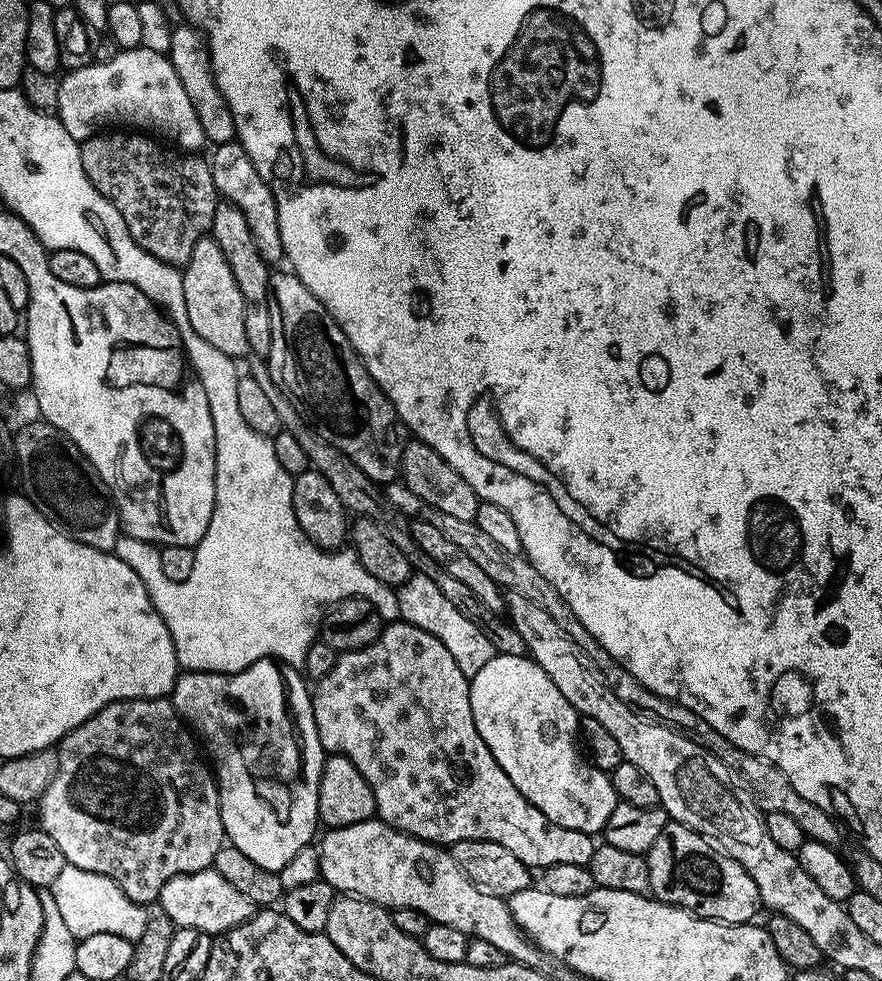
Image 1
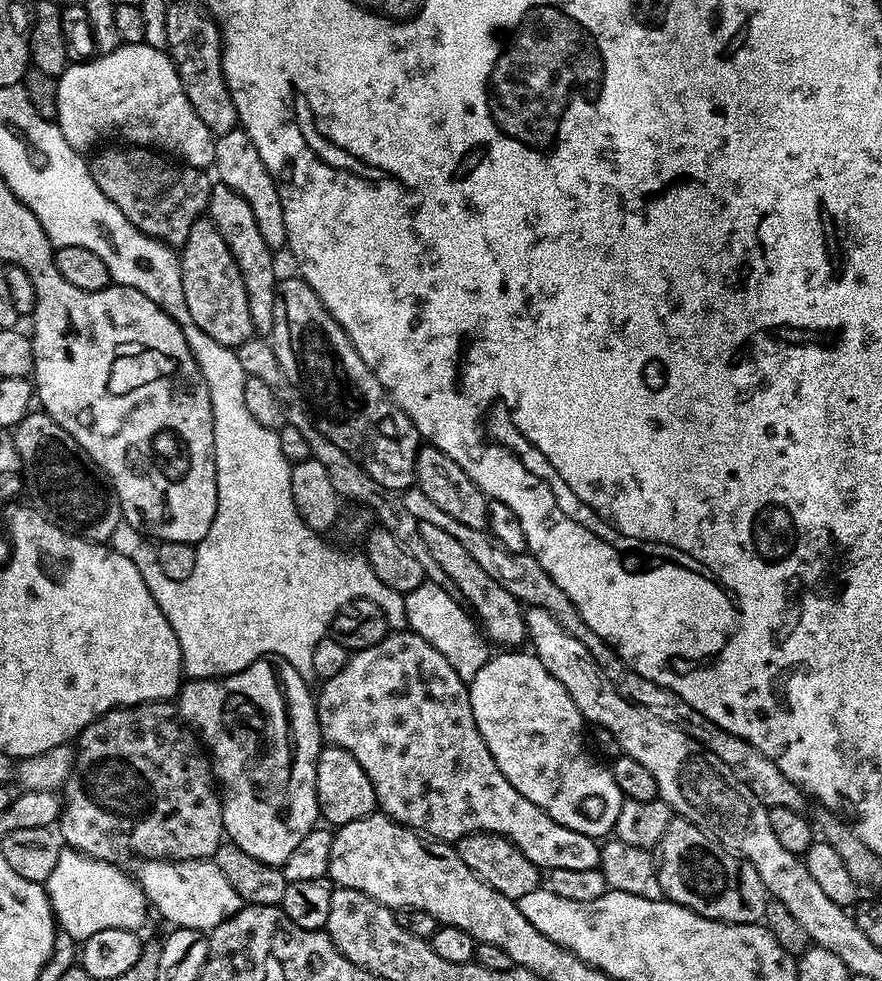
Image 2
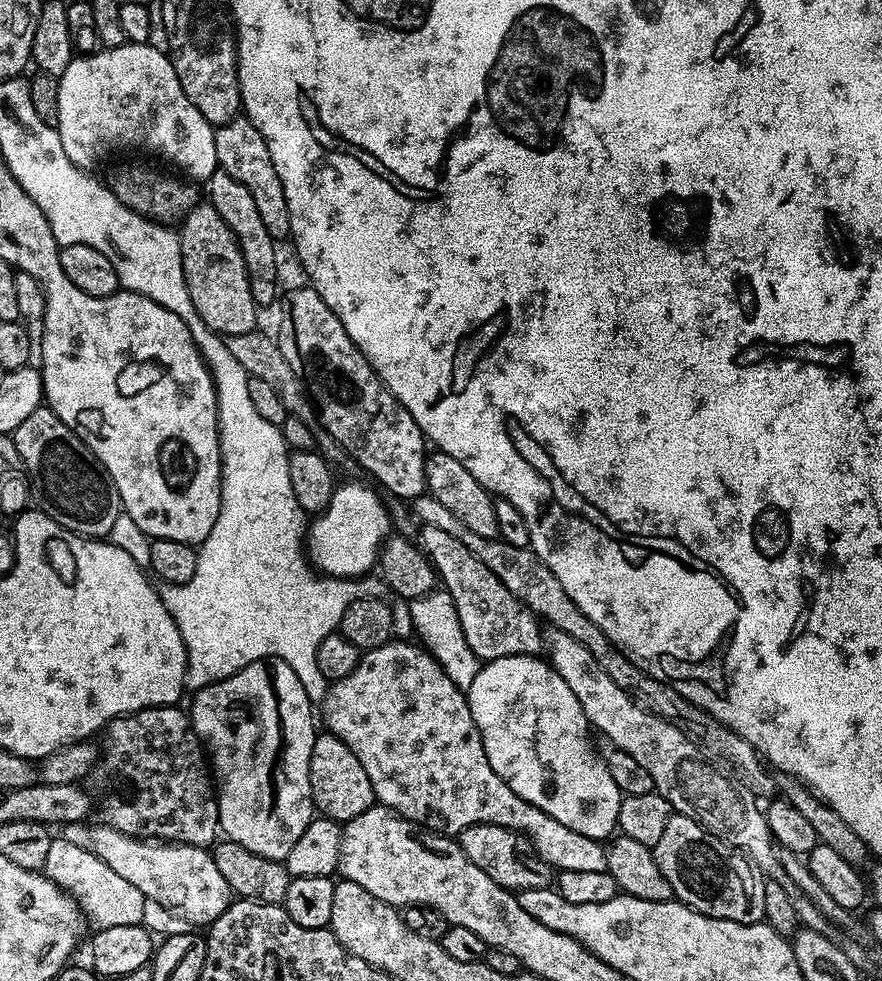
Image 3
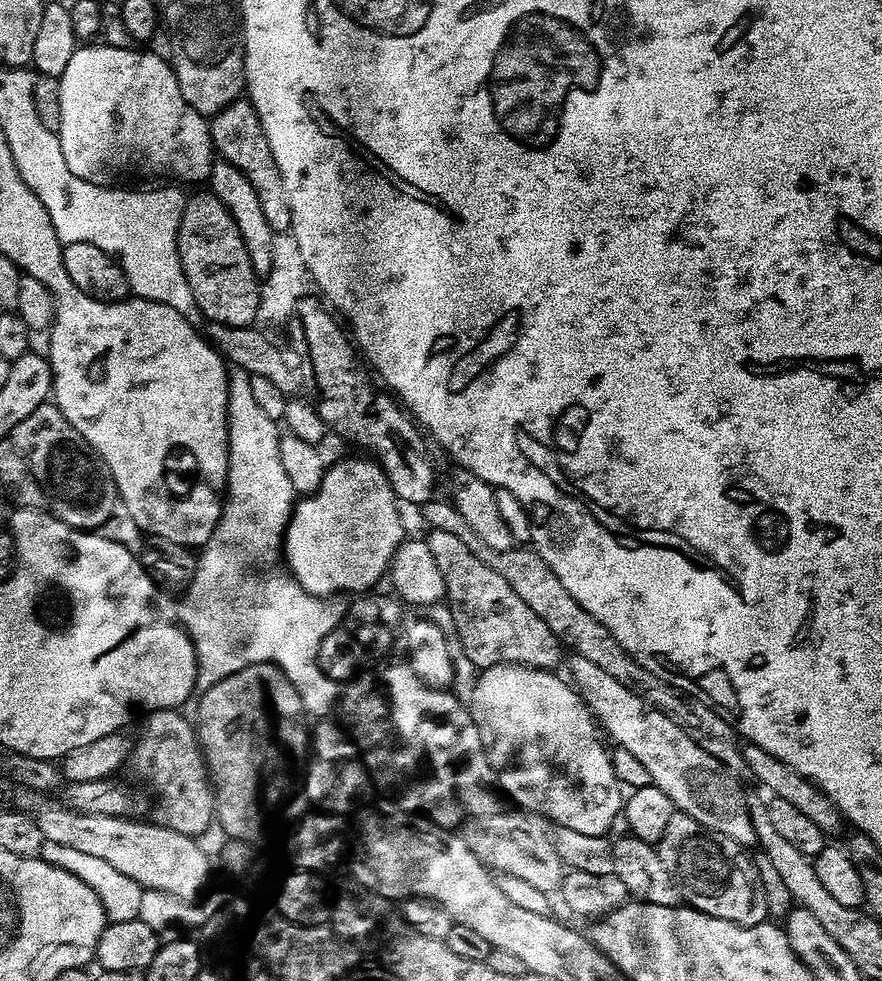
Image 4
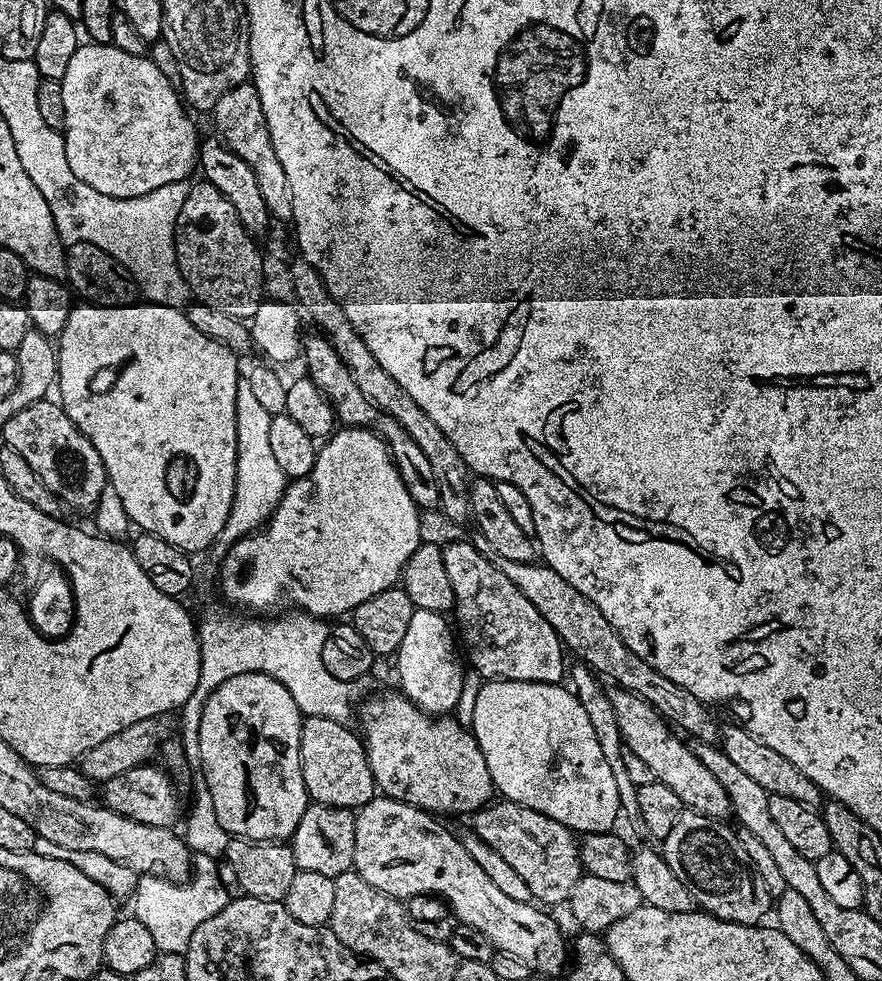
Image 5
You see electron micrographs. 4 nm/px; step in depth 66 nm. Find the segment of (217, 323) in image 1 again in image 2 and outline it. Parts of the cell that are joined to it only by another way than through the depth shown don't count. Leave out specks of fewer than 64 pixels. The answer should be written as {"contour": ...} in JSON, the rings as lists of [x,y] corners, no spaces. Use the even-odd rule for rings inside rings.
{"contour":[[[202,218],[194,222],[190,238],[178,252],[180,273],[182,274],[182,294],[186,294],[186,310],[194,318],[194,326],[200,327],[202,334],[210,334],[214,342],[237,349],[253,339],[254,329],[250,318],[250,302],[246,286],[242,286],[242,274],[238,274],[238,262],[230,254],[222,234],[212,224],[211,219]]]}

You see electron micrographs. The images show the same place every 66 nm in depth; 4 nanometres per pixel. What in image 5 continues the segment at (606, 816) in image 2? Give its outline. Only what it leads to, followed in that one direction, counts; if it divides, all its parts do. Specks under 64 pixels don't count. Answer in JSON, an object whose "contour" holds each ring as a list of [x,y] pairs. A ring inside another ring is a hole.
{"contour":[[[490,680],[481,683],[478,702],[474,702],[474,718],[470,731],[476,737],[486,758],[486,770],[490,770],[493,789],[503,799],[538,810],[554,822],[562,822],[577,834],[610,832],[617,826],[620,816],[618,782],[614,782],[614,770],[602,754],[602,746],[594,734],[594,726],[586,715],[582,702],[578,702],[571,687],[563,683],[522,682],[521,680]]]}

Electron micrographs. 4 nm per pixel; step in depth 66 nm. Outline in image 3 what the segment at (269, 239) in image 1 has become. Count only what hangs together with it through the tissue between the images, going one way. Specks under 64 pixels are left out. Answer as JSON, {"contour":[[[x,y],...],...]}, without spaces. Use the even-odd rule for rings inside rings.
{"contour":[[[241,114],[235,120],[226,122],[216,128],[214,150],[218,150],[219,171],[230,174],[230,178],[242,182],[246,190],[250,190],[254,203],[258,205],[258,214],[266,230],[270,230],[273,240],[287,241],[290,236],[290,210],[286,206],[286,194],[282,190],[282,182],[278,178],[278,170],[274,170],[274,162],[270,158],[270,150],[258,134],[258,130]]]}

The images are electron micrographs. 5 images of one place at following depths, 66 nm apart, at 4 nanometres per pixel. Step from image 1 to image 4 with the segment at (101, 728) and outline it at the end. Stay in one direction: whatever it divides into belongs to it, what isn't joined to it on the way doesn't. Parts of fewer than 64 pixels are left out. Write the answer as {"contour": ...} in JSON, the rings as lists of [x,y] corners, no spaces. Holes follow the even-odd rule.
{"contour":[[[170,708],[147,713],[146,720],[148,725],[132,745],[130,769],[137,781],[148,780],[147,787],[154,797],[151,823],[200,838],[214,824],[216,797],[193,721],[183,711]]]}

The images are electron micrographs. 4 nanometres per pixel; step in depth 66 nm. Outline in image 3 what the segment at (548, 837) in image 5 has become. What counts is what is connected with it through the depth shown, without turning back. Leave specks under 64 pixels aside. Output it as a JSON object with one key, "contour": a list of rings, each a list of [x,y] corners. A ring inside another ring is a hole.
{"contour":[[[475,824],[466,826],[466,830],[458,833],[458,843],[466,858],[470,858],[470,862],[474,862],[482,874],[498,882],[498,886],[524,894],[531,888],[547,888],[553,883],[554,870],[519,832],[493,824]]]}

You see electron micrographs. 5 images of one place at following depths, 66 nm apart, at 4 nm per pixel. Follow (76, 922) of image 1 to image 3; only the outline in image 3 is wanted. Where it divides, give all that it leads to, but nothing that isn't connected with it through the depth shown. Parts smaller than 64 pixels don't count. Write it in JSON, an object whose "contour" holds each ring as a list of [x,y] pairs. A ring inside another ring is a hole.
{"contour":[[[54,838],[50,842],[50,851],[46,854],[46,862],[42,869],[48,879],[67,890],[78,901],[89,925],[99,930],[110,926],[134,926],[143,924],[142,906],[145,899],[142,890],[119,874],[114,874],[102,858],[90,854],[90,850],[82,850],[82,846],[74,846],[74,842],[66,842],[63,838]]]}

